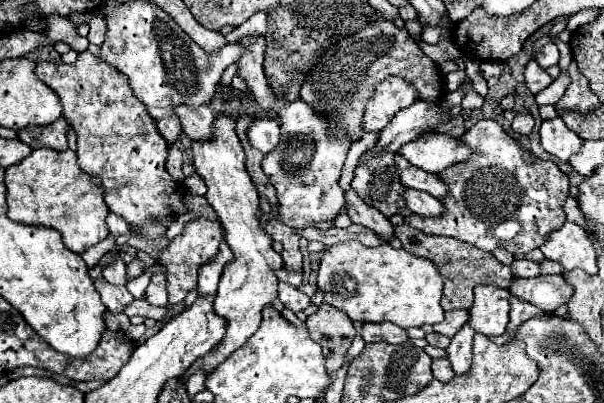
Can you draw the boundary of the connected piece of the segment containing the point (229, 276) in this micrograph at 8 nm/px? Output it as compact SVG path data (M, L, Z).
M223 114L215 120L213 128L213 140L209 142L193 142L193 162L197 174L207 184L207 202L217 212L219 222L225 230L225 242L229 244L233 252L233 260L225 266L219 290L215 296L215 312L227 320L227 334L215 352L205 354L199 358L189 372L181 378L187 382L187 378L197 370L203 368L205 372L211 372L217 364L221 364L227 356L231 356L247 338L251 338L259 324L261 324L261 310L277 298L277 276L273 270L283 266L283 258L273 250L271 238L263 230L259 216L259 194L255 184L251 182L251 176L245 170L245 152L243 146L235 134L235 118Z

